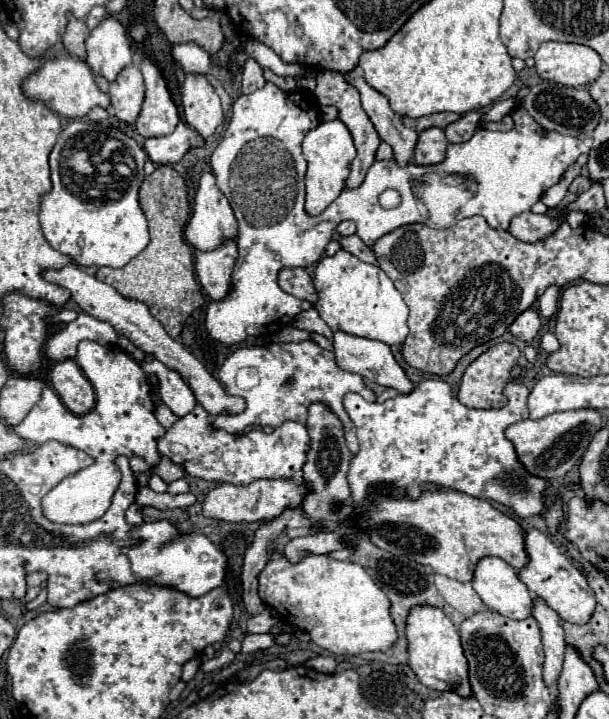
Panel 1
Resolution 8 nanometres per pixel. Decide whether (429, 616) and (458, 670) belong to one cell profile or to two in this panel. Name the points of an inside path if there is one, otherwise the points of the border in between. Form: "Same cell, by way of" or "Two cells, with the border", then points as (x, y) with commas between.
Same cell, by way of (443, 645)

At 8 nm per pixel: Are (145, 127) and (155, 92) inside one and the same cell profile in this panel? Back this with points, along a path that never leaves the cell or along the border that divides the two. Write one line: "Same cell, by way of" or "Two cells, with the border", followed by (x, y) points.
Same cell, by way of (147, 110)

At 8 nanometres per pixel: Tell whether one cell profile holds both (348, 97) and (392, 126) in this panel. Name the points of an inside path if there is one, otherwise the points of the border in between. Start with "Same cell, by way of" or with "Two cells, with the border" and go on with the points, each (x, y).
Two cells, with the border (350, 81), (360, 92), (362, 107), (368, 114), (368, 117), (370, 117), (370, 121), (374, 124), (381, 141)

